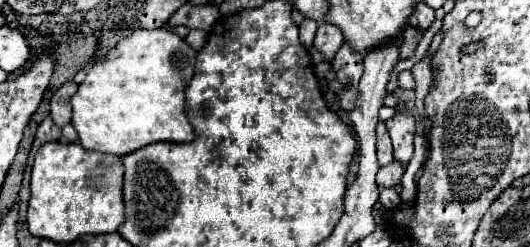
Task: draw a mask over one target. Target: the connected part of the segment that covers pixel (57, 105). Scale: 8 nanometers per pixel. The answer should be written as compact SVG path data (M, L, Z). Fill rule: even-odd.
M68 81L60 89L56 89L56 93L50 99L50 117L58 127L62 127L70 121L72 109L70 109L68 101L76 93L76 89L78 89L78 85L74 81Z

